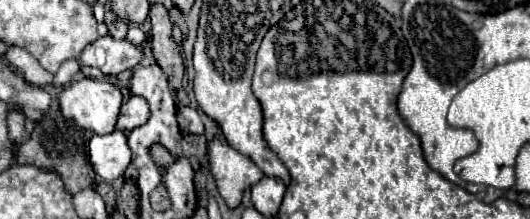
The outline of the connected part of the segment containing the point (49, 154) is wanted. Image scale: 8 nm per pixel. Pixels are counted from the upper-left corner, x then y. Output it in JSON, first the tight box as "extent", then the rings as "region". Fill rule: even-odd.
{"extent":[16,102,94,194],"region":[[[52,102],[50,110],[36,122],[30,138],[18,148],[18,154],[16,154],[16,164],[32,164],[40,170],[50,170],[50,172],[56,172],[66,190],[70,194],[78,194],[80,190],[84,188],[90,188],[94,184],[94,170],[90,168],[90,162],[88,162],[88,156],[86,156],[86,130],[78,128],[76,124],[72,126],[72,120],[66,120],[58,108],[58,102]]]}

